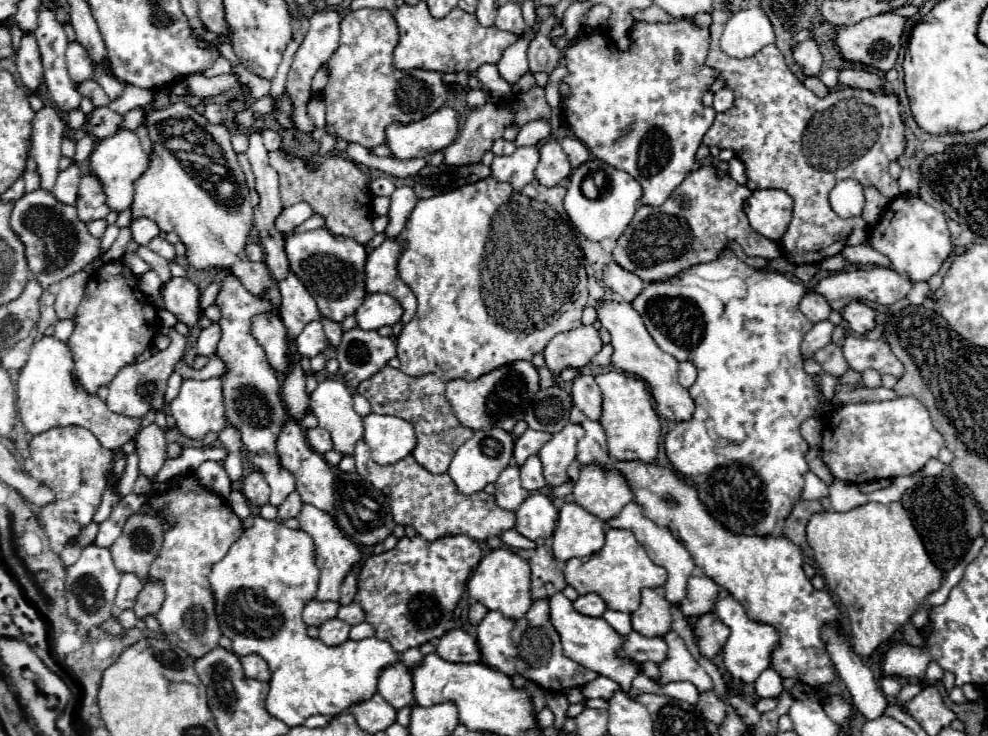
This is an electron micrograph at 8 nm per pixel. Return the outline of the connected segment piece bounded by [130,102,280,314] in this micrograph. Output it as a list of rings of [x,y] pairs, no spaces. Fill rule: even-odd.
[[[186,102],[164,108],[144,106],[144,126],[152,138],[152,156],[146,172],[134,182],[132,220],[150,218],[162,232],[176,232],[186,246],[186,260],[196,270],[228,268],[242,280],[246,290],[268,298],[280,314],[280,292],[266,264],[248,264],[244,254],[254,210],[238,154],[230,142],[230,128],[224,122],[210,124]]]

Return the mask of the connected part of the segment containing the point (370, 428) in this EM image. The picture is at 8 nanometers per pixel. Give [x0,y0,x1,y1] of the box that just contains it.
[364,412,414,464]

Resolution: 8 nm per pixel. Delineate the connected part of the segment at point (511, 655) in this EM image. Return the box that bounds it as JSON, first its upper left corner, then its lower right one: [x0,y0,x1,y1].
[476,600,598,692]

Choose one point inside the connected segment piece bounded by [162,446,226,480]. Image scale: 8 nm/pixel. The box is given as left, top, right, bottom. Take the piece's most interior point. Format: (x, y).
(192, 457)

